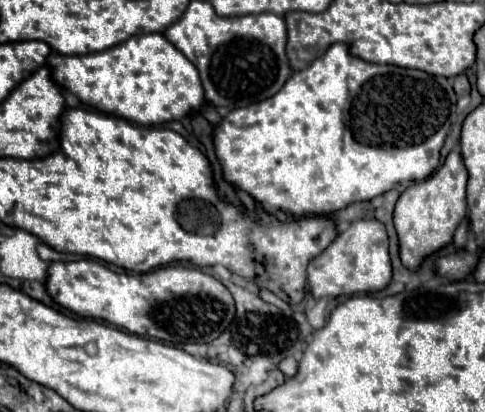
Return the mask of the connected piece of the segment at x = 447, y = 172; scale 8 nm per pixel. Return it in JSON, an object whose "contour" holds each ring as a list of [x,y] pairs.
{"contour":[[[452,151],[444,165],[426,181],[410,185],[398,199],[394,209],[394,227],[400,243],[400,261],[406,269],[420,269],[422,261],[434,251],[452,243],[456,227],[466,217],[466,181],[468,173],[460,153]]]}

